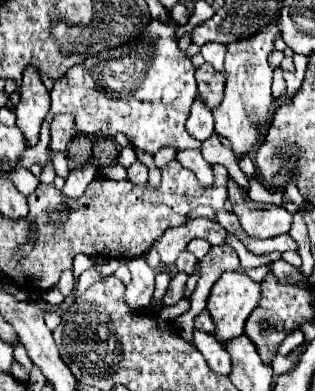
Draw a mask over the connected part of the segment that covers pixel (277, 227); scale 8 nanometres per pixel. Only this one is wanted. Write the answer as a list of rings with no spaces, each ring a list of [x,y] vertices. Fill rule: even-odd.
[[[228,182],[228,200],[234,202],[234,212],[240,218],[242,228],[250,238],[274,238],[288,234],[292,228],[292,214],[282,206],[272,206],[268,210],[248,210],[244,204],[246,192],[234,182]]]

